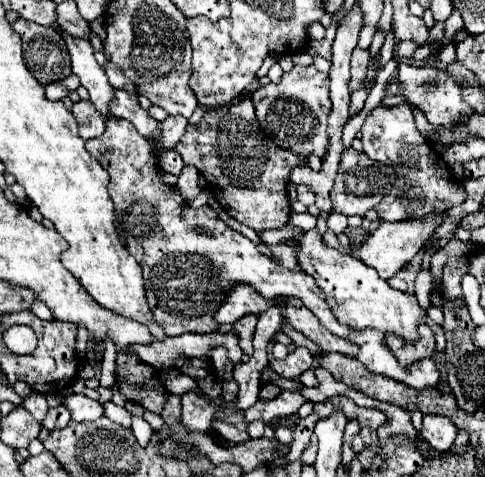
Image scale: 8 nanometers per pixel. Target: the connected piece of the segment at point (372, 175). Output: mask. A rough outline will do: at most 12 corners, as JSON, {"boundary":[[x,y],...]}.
{"boundary":[[344,150],[330,190],[334,212],[364,216],[396,170]]}

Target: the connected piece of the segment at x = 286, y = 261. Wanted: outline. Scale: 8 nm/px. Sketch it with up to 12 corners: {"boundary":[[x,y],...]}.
{"boundary":[[288,244],[272,248],[284,268],[300,270],[296,252]]}

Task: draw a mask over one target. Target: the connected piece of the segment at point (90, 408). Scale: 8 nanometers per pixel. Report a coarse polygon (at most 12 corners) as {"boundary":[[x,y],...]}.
{"boundary":[[84,394],[66,398],[66,408],[76,422],[96,420],[104,408]]}

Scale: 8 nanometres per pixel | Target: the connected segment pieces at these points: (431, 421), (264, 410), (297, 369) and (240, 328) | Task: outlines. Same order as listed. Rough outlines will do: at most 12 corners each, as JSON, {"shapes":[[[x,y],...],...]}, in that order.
{"shapes":[[[424,416],[420,438],[448,450],[458,428],[444,416]],[[284,390],[268,402],[256,402],[246,422],[268,422],[296,414],[306,402],[300,392]],[[296,348],[272,370],[296,380],[312,364],[306,348]],[[256,316],[240,318],[234,334],[244,354],[252,356],[252,330]]]}

